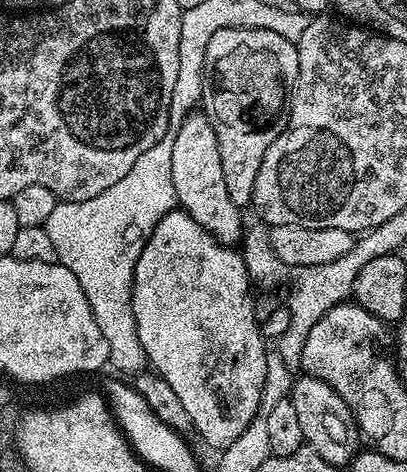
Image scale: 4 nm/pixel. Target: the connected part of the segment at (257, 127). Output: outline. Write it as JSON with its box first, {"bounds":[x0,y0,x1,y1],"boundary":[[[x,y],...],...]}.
{"bounds":[201,28,299,210],"boundary":[[[222,28],[209,38],[209,46],[205,46],[205,62],[203,63],[203,98],[201,101],[201,111],[209,118],[213,130],[217,134],[217,146],[221,154],[221,171],[225,174],[225,187],[229,190],[229,198],[239,209],[243,210],[251,203],[253,194],[253,184],[257,182],[257,170],[261,170],[261,158],[265,158],[265,150],[273,146],[273,142],[283,133],[285,127],[285,117],[289,111],[289,97],[292,88],[295,87],[295,79],[299,73],[299,50],[296,41],[289,38],[281,38],[281,34],[273,34],[273,30],[264,28]]]}

